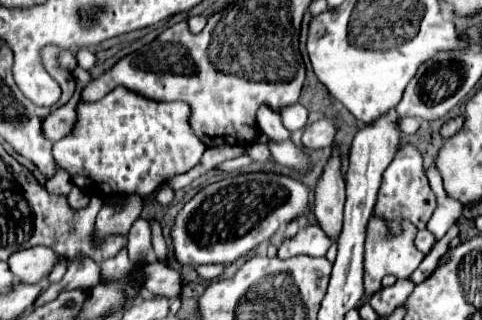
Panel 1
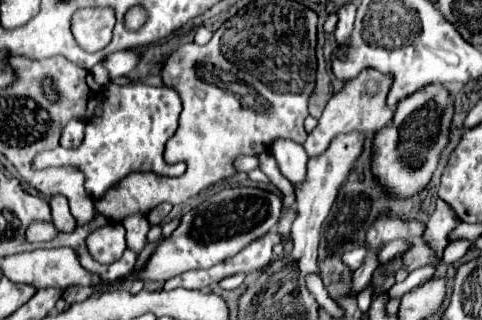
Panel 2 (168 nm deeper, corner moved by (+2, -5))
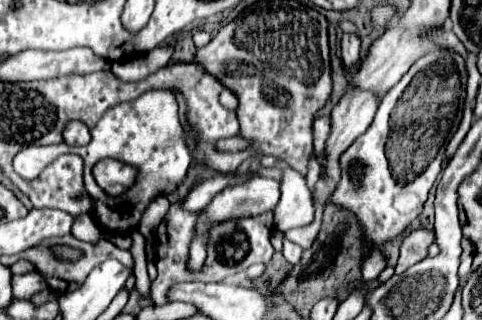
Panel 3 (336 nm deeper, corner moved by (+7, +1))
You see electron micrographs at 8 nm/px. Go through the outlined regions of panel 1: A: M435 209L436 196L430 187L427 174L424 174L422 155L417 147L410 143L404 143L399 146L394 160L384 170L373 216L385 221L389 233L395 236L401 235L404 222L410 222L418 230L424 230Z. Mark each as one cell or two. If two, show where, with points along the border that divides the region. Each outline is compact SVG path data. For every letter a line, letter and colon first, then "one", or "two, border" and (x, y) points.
A: one

